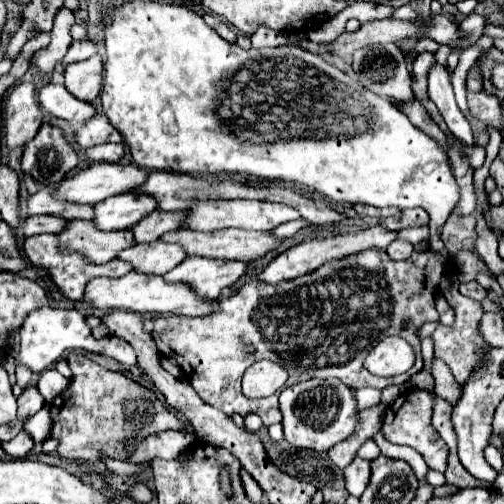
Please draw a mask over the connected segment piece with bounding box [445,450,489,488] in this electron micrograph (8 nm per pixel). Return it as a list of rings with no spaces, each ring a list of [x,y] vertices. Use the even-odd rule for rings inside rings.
[[[449,450],[449,466],[445,470],[445,478],[447,478],[447,484],[453,484],[457,488],[471,488],[471,486],[479,486],[479,488],[489,488],[489,484],[473,478],[461,464],[459,464],[459,458],[457,458],[457,450]]]

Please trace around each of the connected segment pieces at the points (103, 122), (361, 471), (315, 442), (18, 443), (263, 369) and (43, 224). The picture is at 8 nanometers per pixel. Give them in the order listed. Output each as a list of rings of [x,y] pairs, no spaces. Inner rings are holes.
[[[97,114],[89,118],[79,132],[75,132],[75,142],[81,148],[91,148],[103,142],[123,142],[121,134],[109,124],[109,118],[105,114]]]
[[[359,456],[343,470],[345,472],[345,486],[349,494],[361,496],[365,488],[369,486],[369,476],[371,476],[371,462],[361,460]]]
[[[337,378],[327,380],[305,380],[293,386],[287,386],[279,394],[279,406],[283,412],[283,430],[285,440],[295,448],[327,452],[333,444],[345,440],[355,426],[357,410],[353,392]]]
[[[19,432],[13,440],[3,442],[1,448],[3,448],[11,458],[25,458],[27,452],[33,448],[33,440],[29,440],[29,436],[25,436],[23,432]]]
[[[261,360],[247,368],[243,376],[243,392],[249,398],[265,398],[279,392],[285,382],[287,372],[279,364],[271,360]]]
[[[29,216],[23,222],[23,236],[37,236],[37,234],[45,234],[45,232],[61,232],[65,228],[65,220],[57,218],[57,216]]]

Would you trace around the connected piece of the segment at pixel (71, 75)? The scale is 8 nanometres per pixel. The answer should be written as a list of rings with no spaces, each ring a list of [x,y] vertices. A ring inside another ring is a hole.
[[[99,54],[91,56],[89,60],[69,64],[65,68],[65,88],[77,96],[77,100],[93,102],[101,92],[101,72],[103,60]]]

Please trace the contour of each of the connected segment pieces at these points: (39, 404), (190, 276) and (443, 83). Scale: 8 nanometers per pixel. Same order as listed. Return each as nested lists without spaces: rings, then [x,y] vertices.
[[[27,386],[23,394],[17,398],[17,404],[19,404],[19,416],[27,418],[45,406],[45,398],[41,396],[37,386]]]
[[[187,256],[177,268],[165,274],[165,282],[189,284],[203,300],[215,300],[223,288],[235,284],[245,272],[247,262],[239,260],[213,260],[201,256]]]
[[[435,60],[433,68],[429,70],[429,98],[437,104],[441,116],[451,132],[457,138],[461,138],[465,144],[475,144],[471,126],[455,102],[451,76],[449,76],[447,68],[439,68],[439,66],[441,64],[437,64],[437,60]]]

